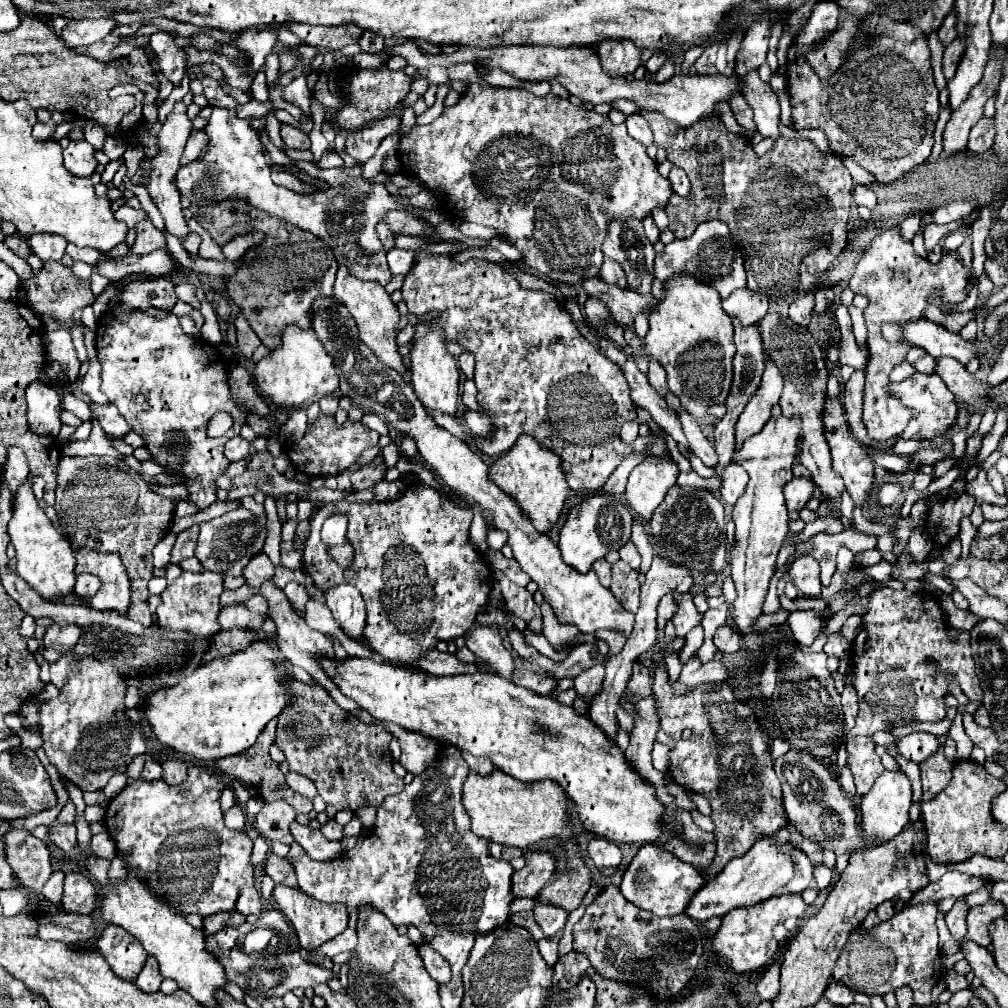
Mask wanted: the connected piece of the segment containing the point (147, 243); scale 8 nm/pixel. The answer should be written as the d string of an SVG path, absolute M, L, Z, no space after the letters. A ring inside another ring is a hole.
M146 220L136 226L136 240L134 240L130 252L142 256L142 254L150 254L164 246L166 246L164 234L158 228L154 228L154 224L150 220Z

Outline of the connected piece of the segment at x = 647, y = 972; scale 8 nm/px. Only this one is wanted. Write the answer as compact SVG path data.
M616 884L604 886L604 890L594 898L592 904L588 904L582 920L574 926L574 950L588 956L594 970L600 972L606 978L614 978L628 984L642 984L658 998L670 998L672 994L678 994L694 976L694 970L702 958L702 932L700 924L692 922L686 914L674 916L674 918L658 918L652 912L640 910L638 906L632 906L622 894Z

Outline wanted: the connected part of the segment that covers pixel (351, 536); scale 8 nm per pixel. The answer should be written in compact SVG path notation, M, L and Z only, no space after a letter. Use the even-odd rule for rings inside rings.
M422 484L406 488L404 496L392 502L350 504L346 500L340 500L336 504L320 508L310 522L310 536L302 552L304 570L306 574L310 574L314 586L324 593L339 584L354 584L366 602L368 616L364 638L372 648L374 656L412 668L412 662L420 658L420 650L432 650L440 640L452 640L462 636L474 624L478 610L488 602L488 596L492 592L492 574L484 558L470 544L470 524L472 512L454 506L436 490ZM334 514L344 514L348 518L348 540L356 550L356 556L348 570L340 570L320 542L322 522Z

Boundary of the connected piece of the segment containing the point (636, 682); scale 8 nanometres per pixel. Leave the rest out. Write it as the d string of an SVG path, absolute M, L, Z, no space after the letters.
M636 662L634 664L634 670L632 670L632 678L628 680L628 686L626 686L626 696L640 696L640 698L646 698L652 694L652 676L650 676L650 670Z

